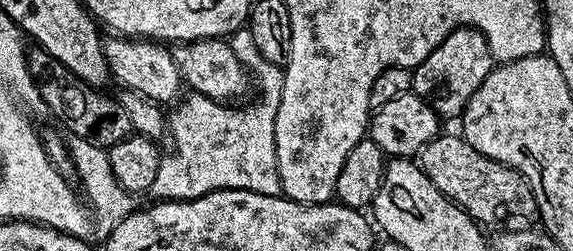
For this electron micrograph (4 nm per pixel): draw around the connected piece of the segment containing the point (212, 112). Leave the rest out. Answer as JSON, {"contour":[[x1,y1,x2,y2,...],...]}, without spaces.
{"contour":[[247,28,228,35,227,41,231,52,249,71,257,99,250,106,241,106,245,104,226,104,202,94,186,93,167,118,171,138,173,134,173,151,166,153,159,164,151,191,154,199,187,202,216,190,281,194,275,156,275,116,283,96,284,69,259,52,255,36]]}

